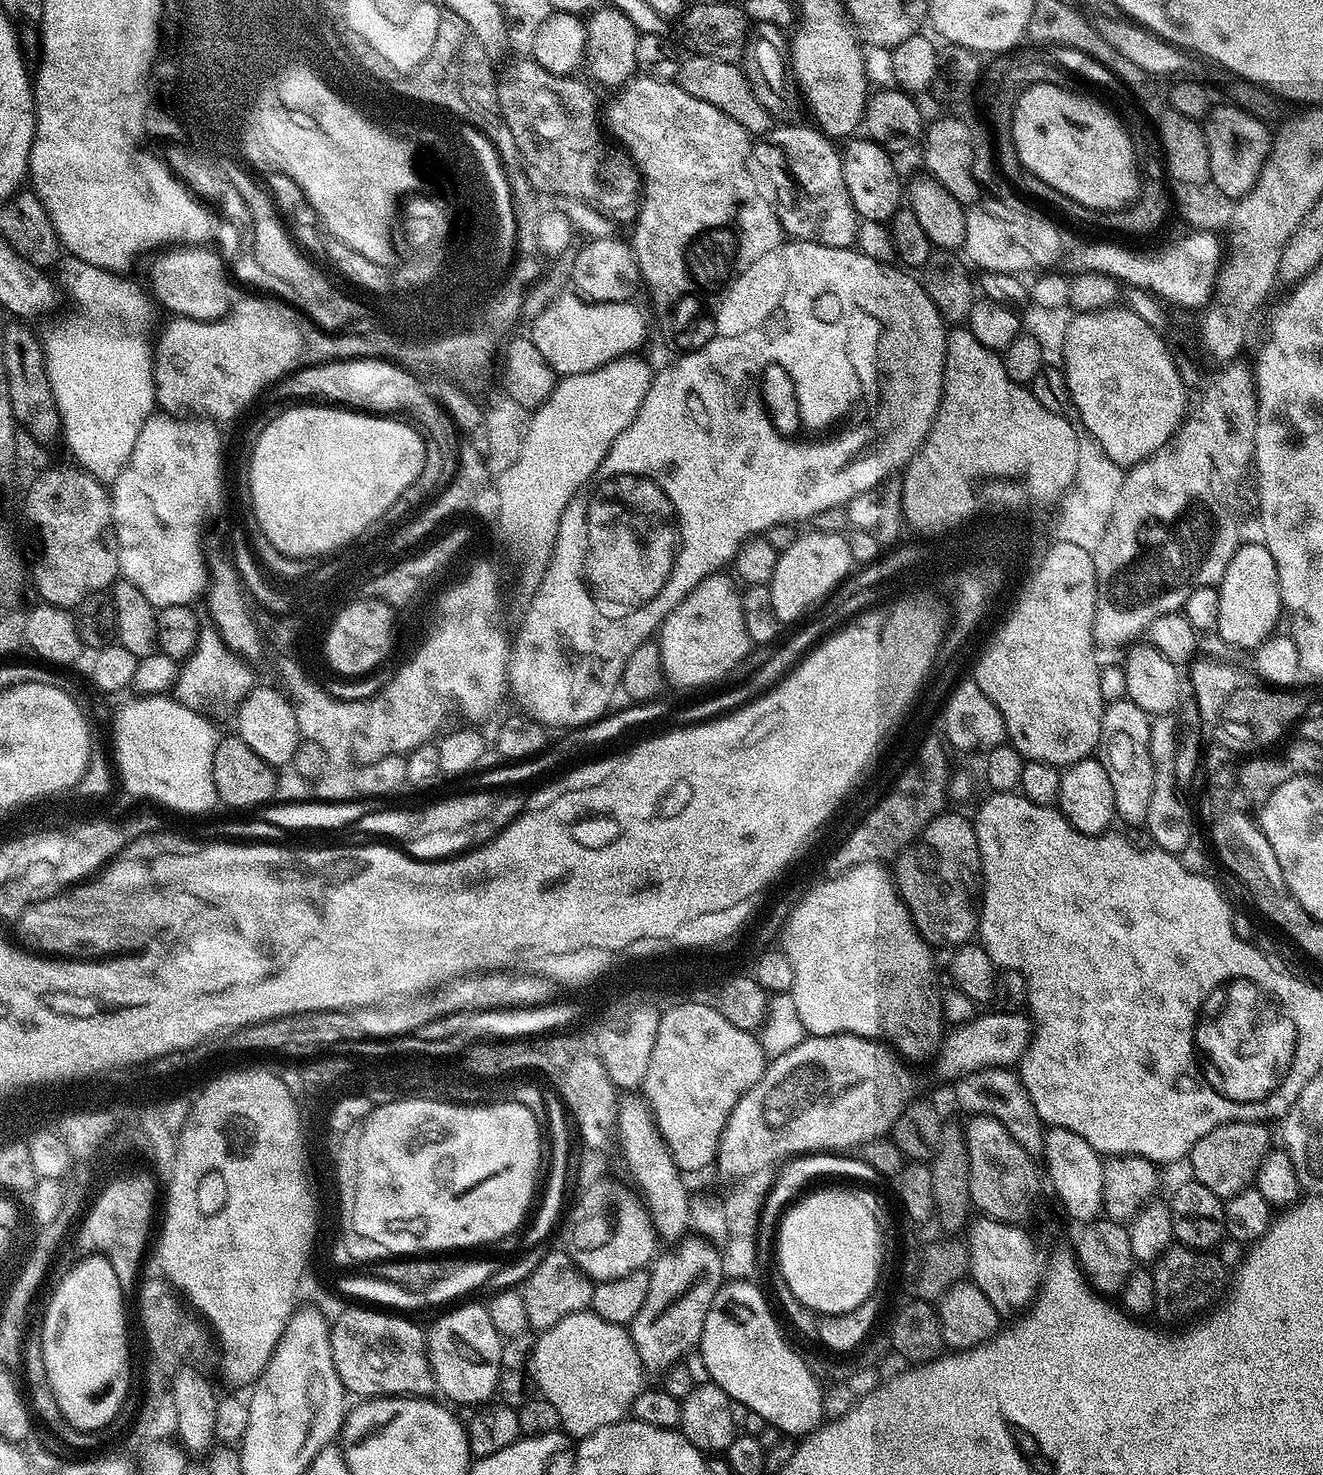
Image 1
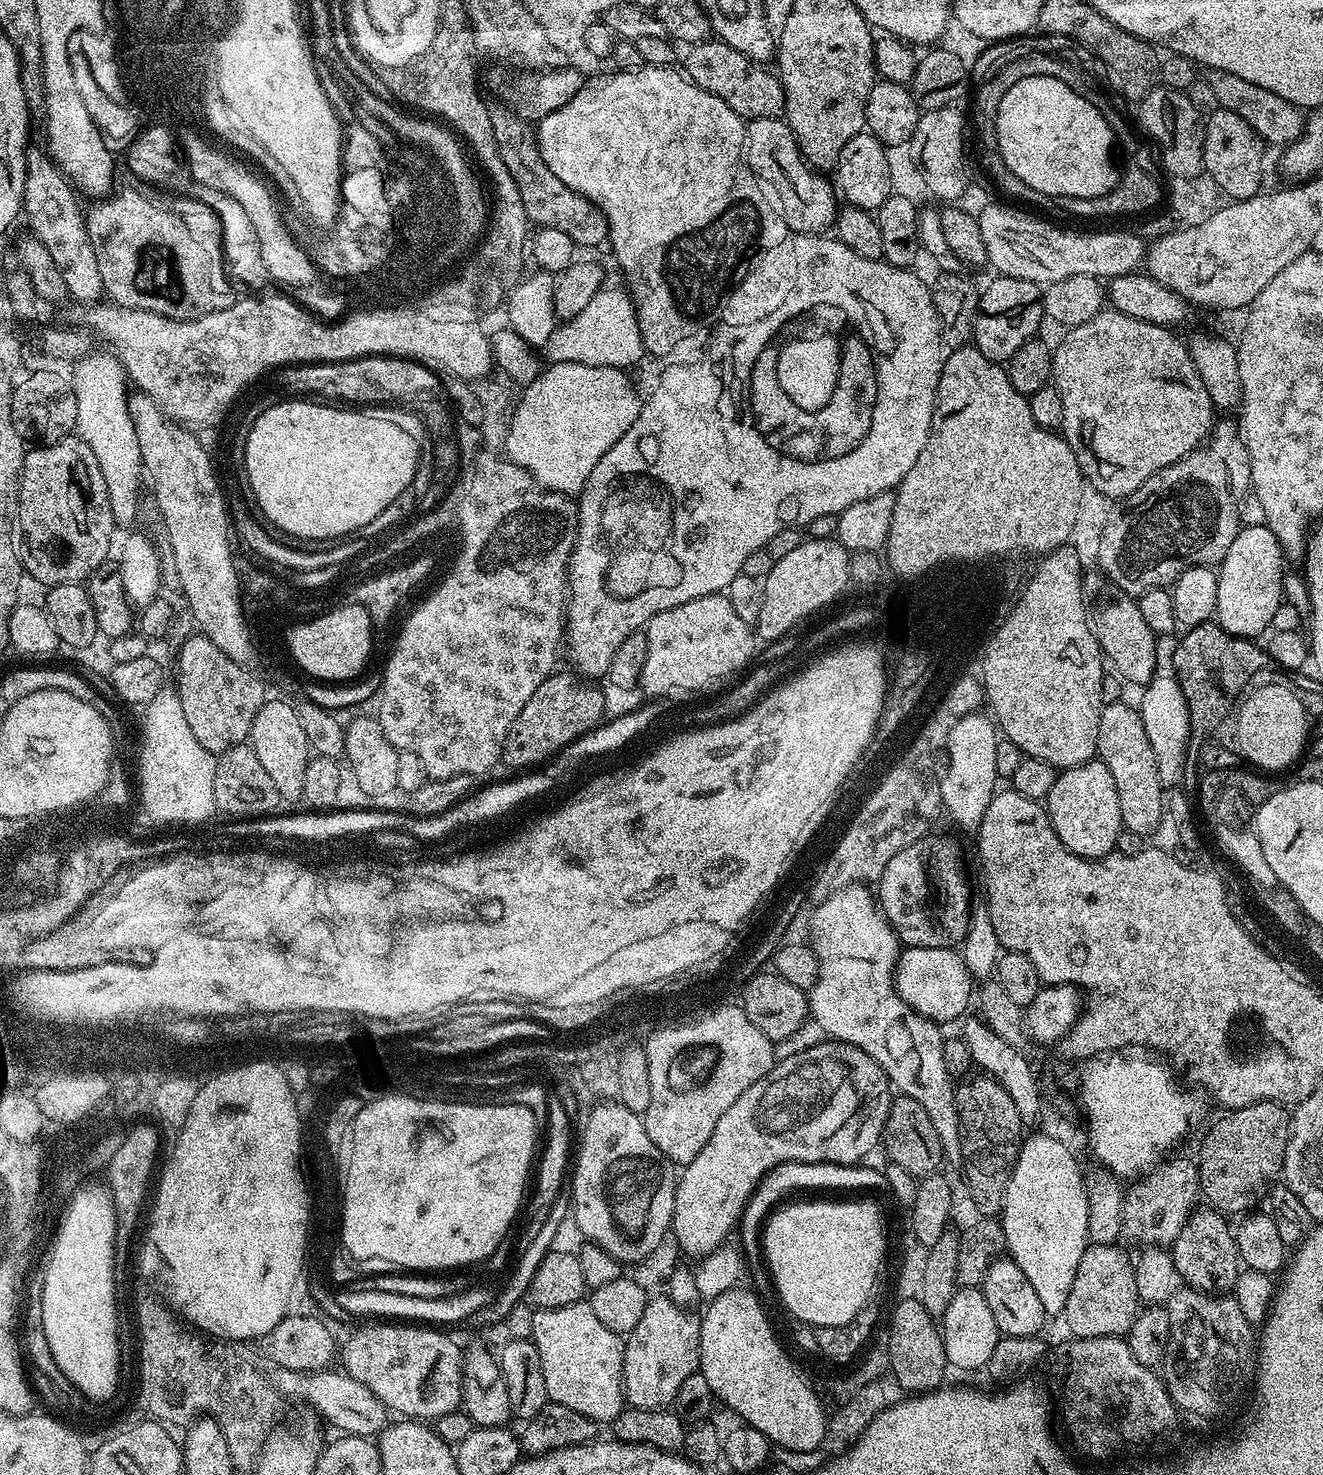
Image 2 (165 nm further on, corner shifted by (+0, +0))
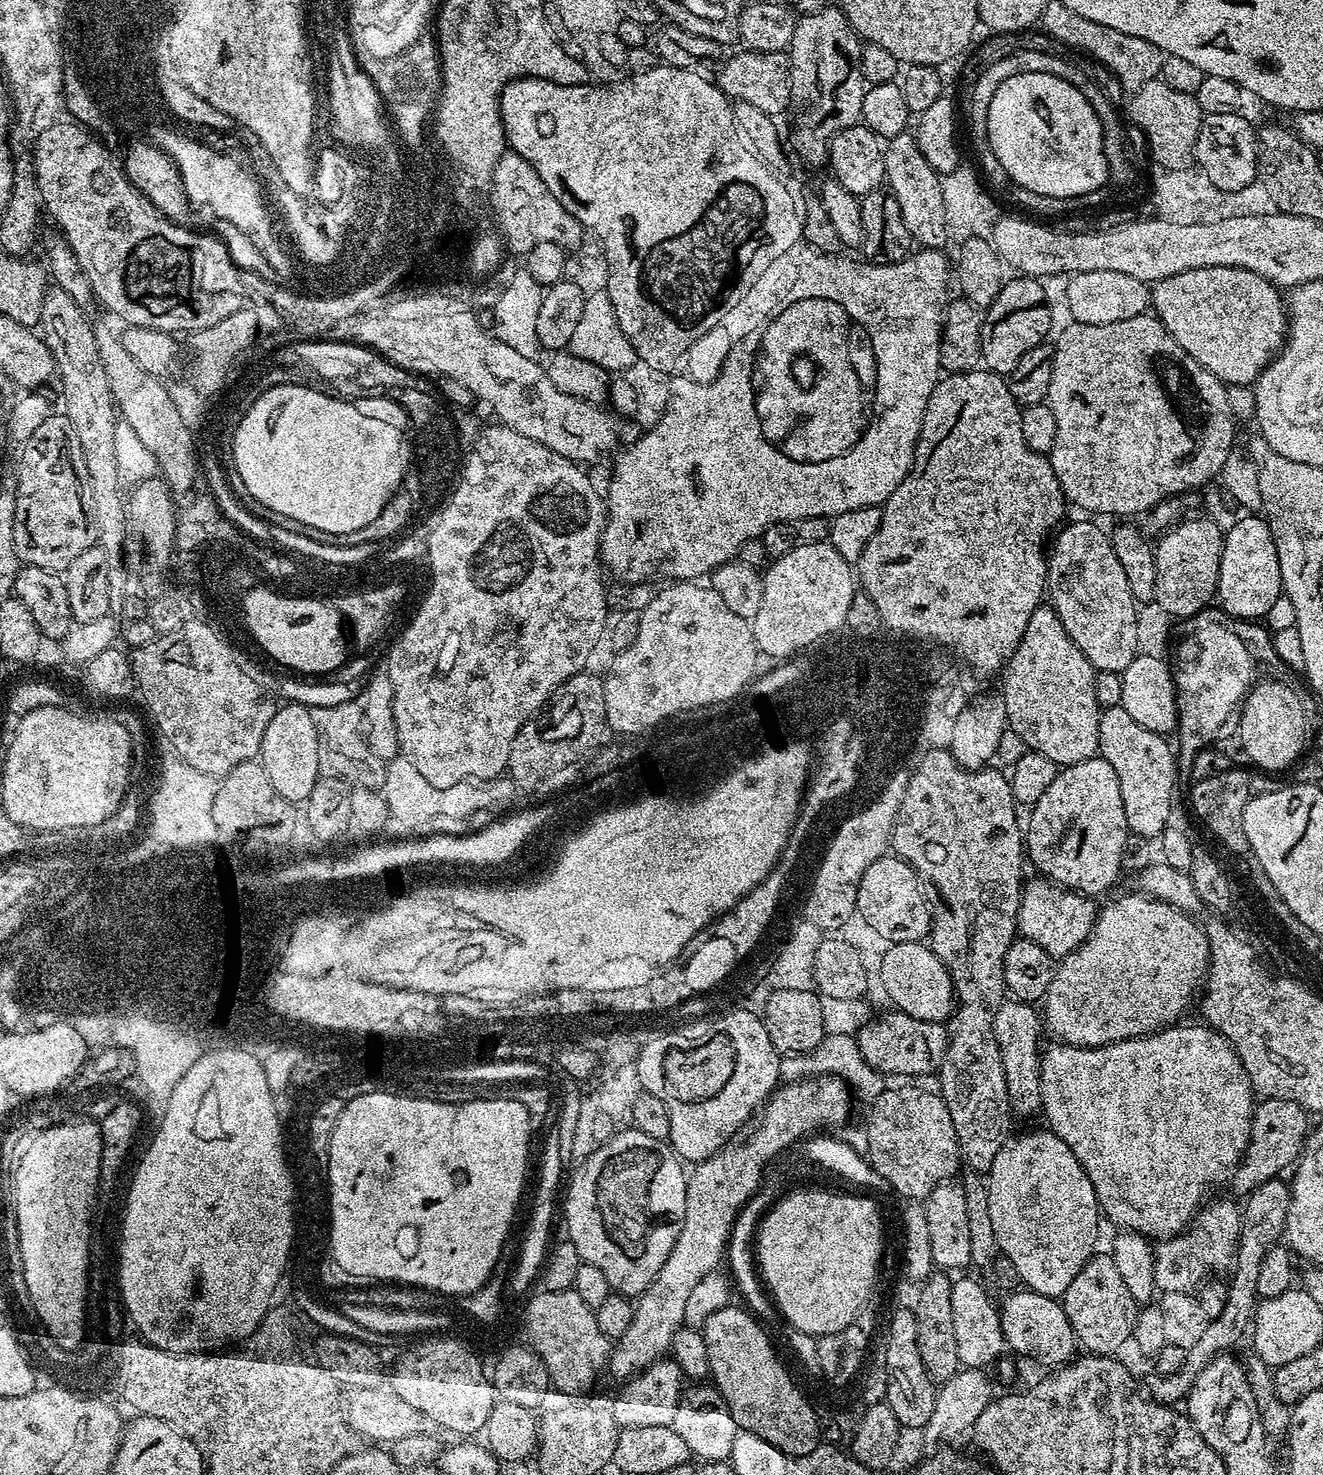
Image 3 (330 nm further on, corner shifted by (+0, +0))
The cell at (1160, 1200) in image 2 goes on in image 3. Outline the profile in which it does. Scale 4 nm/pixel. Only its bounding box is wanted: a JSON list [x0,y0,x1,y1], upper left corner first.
[1154,1200,1241,1293]

